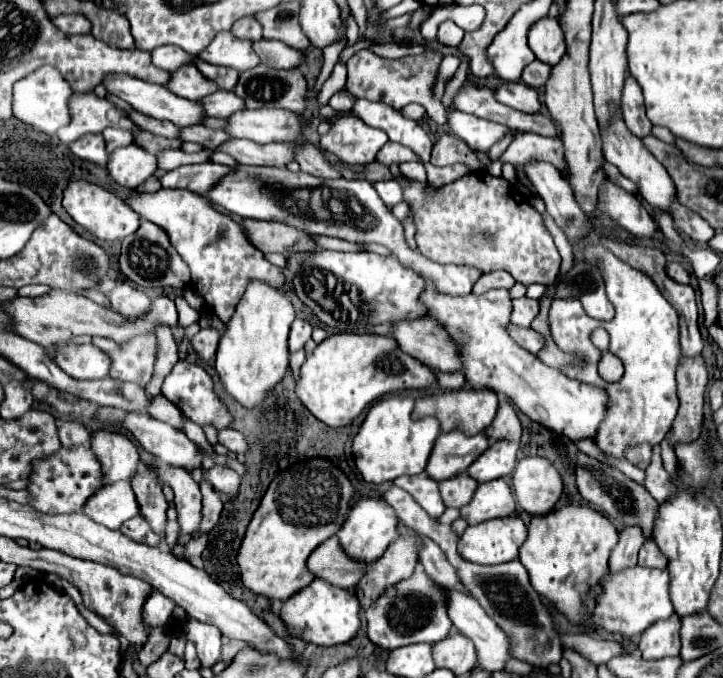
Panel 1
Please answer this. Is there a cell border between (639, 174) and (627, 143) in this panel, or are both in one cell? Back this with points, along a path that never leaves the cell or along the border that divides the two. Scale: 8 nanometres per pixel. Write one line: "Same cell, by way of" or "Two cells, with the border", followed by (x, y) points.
Same cell, by way of (629, 159)

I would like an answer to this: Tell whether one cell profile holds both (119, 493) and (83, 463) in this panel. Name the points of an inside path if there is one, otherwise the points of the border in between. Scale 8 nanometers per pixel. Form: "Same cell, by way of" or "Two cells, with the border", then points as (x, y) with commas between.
Two cells, with the border (83, 513), (83, 509), (86, 505), (86, 502), (96, 492), (98, 492), (98, 490), (101, 487), (104, 487), (105, 485)

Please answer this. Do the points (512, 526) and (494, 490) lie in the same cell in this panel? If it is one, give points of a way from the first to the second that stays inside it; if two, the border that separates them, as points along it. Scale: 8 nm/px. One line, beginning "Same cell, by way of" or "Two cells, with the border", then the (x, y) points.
Two cells, with the border (469, 525), (481, 524), (482, 522), (493, 520), (494, 518), (503, 518), (504, 516), (508, 517), (516, 514)

